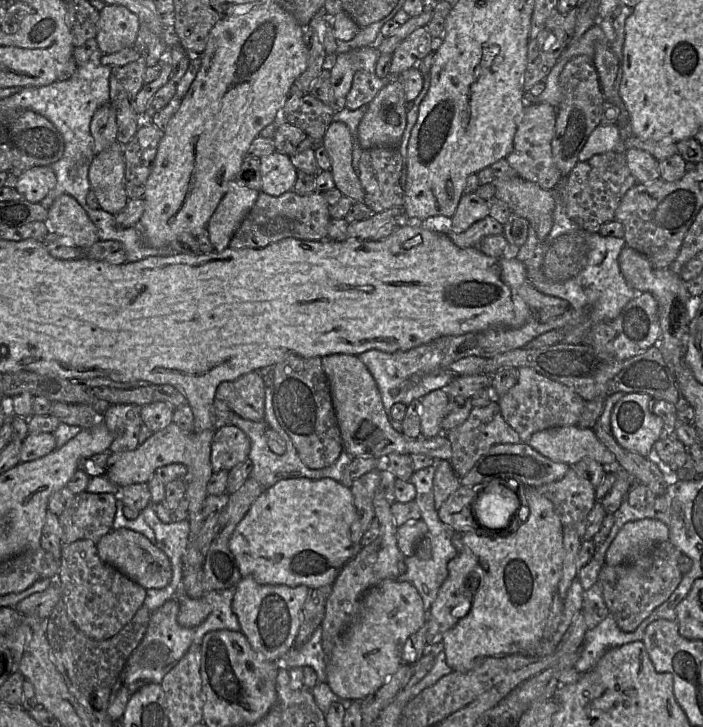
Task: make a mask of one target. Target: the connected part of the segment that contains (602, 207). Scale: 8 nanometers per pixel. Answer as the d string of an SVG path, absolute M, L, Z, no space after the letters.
M610 151L594 155L585 162L578 161L568 174L561 198L562 205L566 215L579 227L590 233L599 233L603 224L614 220L624 194L636 184L627 166L625 153Z

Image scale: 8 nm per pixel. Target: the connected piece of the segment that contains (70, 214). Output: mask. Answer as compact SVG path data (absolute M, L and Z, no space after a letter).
M62 194L54 200L45 222L49 232L67 238L78 248L85 249L99 241L97 228L83 207L69 194Z

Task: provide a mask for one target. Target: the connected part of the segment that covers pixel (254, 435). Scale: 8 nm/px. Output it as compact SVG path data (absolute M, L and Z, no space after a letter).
M233 414L227 423L240 428L249 437L250 439L249 459L253 463L253 469L250 476L256 479L263 486L265 490L275 485L278 481L288 478L300 478L300 477L305 477L309 479L331 478L341 482L344 470L352 460L352 457L344 450L334 464L323 469L310 469L302 462L296 448L293 445L292 439L290 438L290 436L287 434L286 431L285 434L288 436L288 439L286 439L285 442L286 451L283 455L278 455L272 452L268 446L267 436L266 436L268 425L264 421L254 422L251 420L244 419L237 414Z

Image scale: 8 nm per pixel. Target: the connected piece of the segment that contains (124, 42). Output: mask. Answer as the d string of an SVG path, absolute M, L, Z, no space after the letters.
M106 4L100 10L98 31L95 36L98 50L108 54L133 46L139 27L138 16L127 7Z

